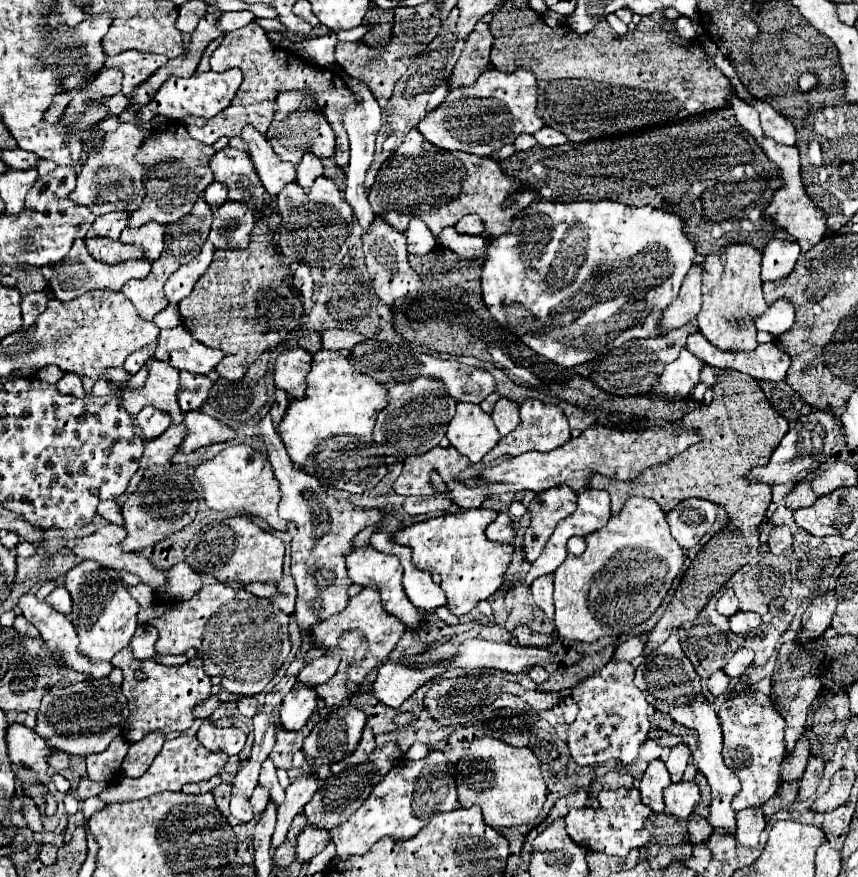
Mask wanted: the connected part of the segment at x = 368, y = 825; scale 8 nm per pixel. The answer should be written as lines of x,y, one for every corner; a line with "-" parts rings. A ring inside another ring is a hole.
434,750
424,760
418,762
400,762
382,778
374,790
370,792
370,798
338,828
330,832
332,842
336,844
336,856
338,858
350,858
354,854
366,854
370,846
384,838
412,838
416,836
426,822
440,812
452,812
458,808
458,796
456,796
456,780
454,780
454,764
448,762
448,758

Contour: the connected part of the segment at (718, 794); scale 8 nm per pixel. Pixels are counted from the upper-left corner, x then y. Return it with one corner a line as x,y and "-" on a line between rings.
670,636
654,652
646,654
644,662
636,668
634,682
642,690
646,700
658,712
664,712
664,714
672,716
672,720
676,720
678,724
684,724
684,726
698,732
698,738
700,738
698,742
702,744
702,748
698,748
692,754
692,762
696,764
696,768
706,776
708,784
712,786
712,802
710,802
708,822
716,830
726,830
726,832
734,834
734,830
736,830
734,814
736,812
732,810
730,804
732,804
734,796
740,792
740,780
722,760
722,728
720,728
718,714
716,714
714,706
706,700
706,696
702,692
702,680
696,674
692,662
684,656
680,642
678,642
678,636

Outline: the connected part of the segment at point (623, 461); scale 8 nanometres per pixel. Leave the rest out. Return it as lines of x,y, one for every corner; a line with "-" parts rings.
674,422
664,428
650,428
644,432
622,432
602,424
592,424
578,438
572,438
558,450
524,452
514,458
504,458
500,464
480,472
478,480
490,484
520,484
522,488
532,490
536,494
562,484
578,492
582,486
586,486
590,472
600,472
608,478
616,478
622,482
634,480
642,470
660,466
670,458
678,456
680,452
684,452
688,446
700,442
700,436
696,432
682,432
674,436
678,424
680,422

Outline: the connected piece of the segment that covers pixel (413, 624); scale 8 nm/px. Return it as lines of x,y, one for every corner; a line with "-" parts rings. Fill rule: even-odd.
372,546
354,548
346,556
346,568
348,568
348,576
350,576
350,580
354,584
376,588
380,592
380,596
382,596
382,606
386,608
386,612
396,616
404,626
408,626
410,632
420,632
422,628
426,628
424,614
420,614
420,610
414,608
412,602
404,594
404,588
402,588
402,582
400,582
402,580
402,566
400,566
400,560
396,556
376,552

